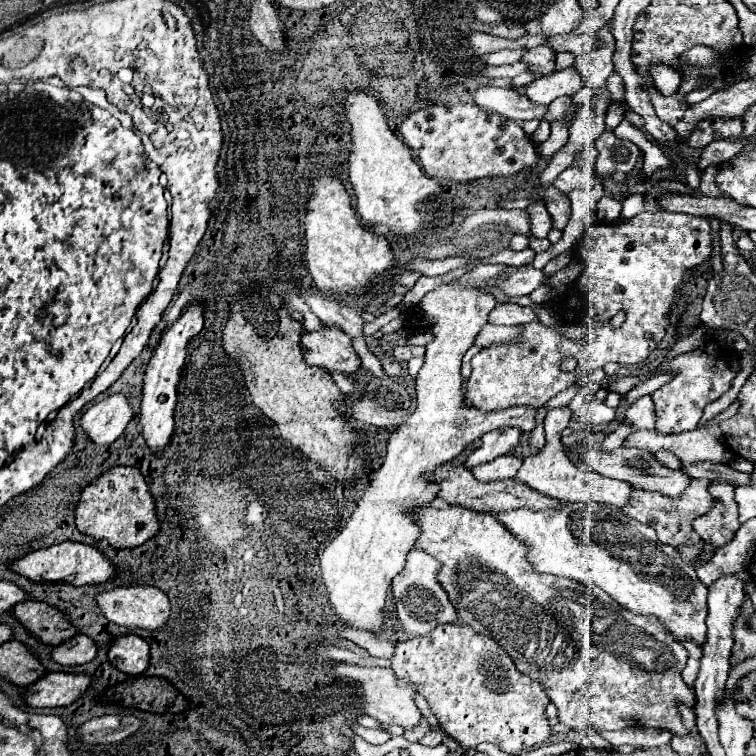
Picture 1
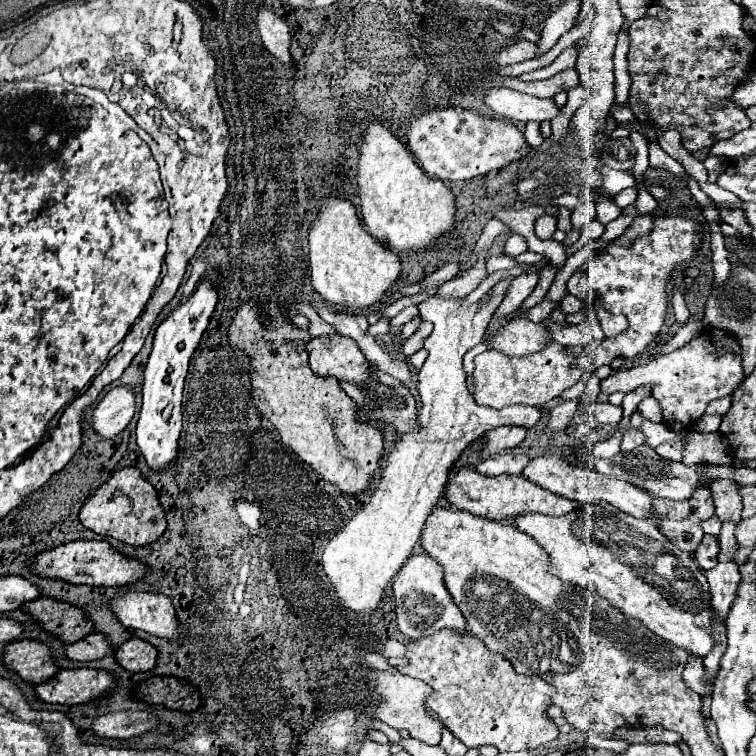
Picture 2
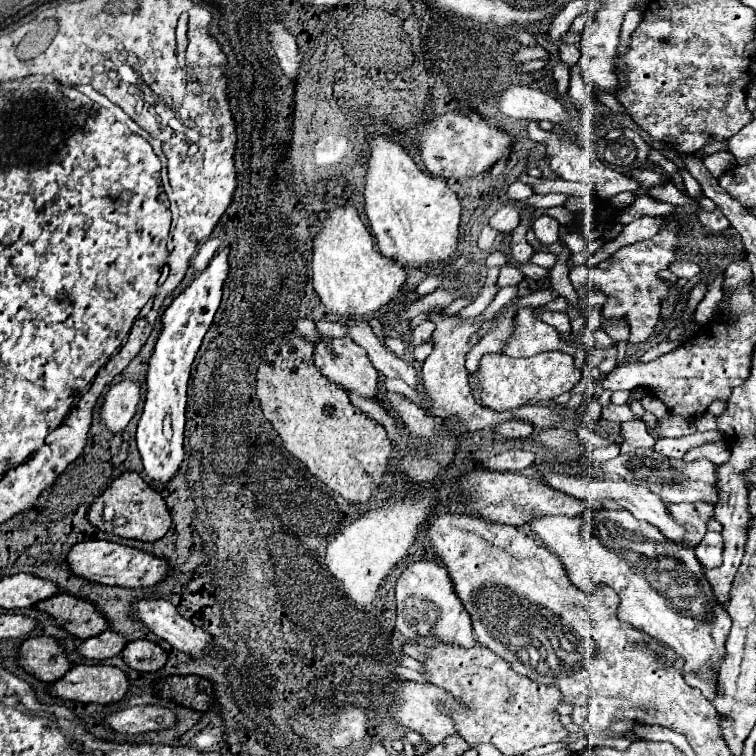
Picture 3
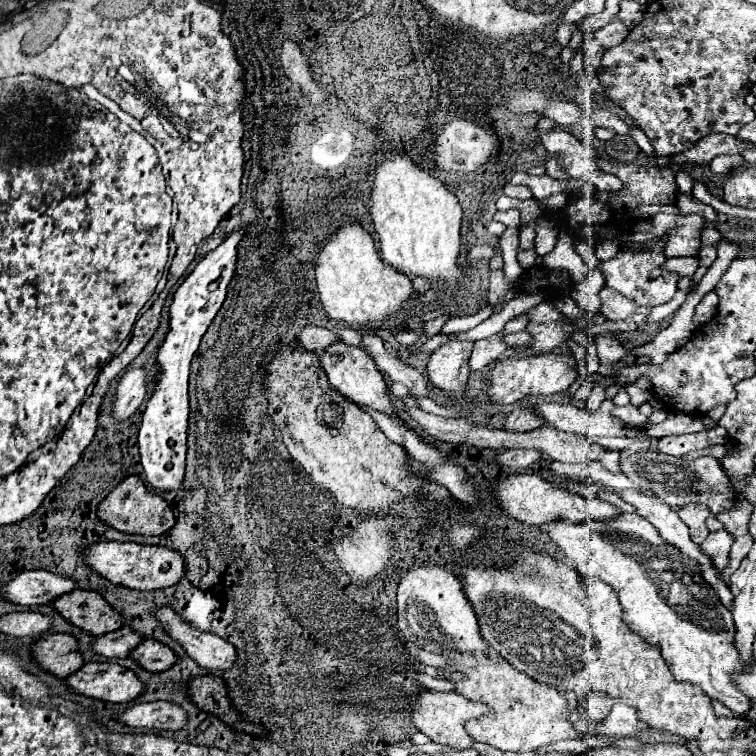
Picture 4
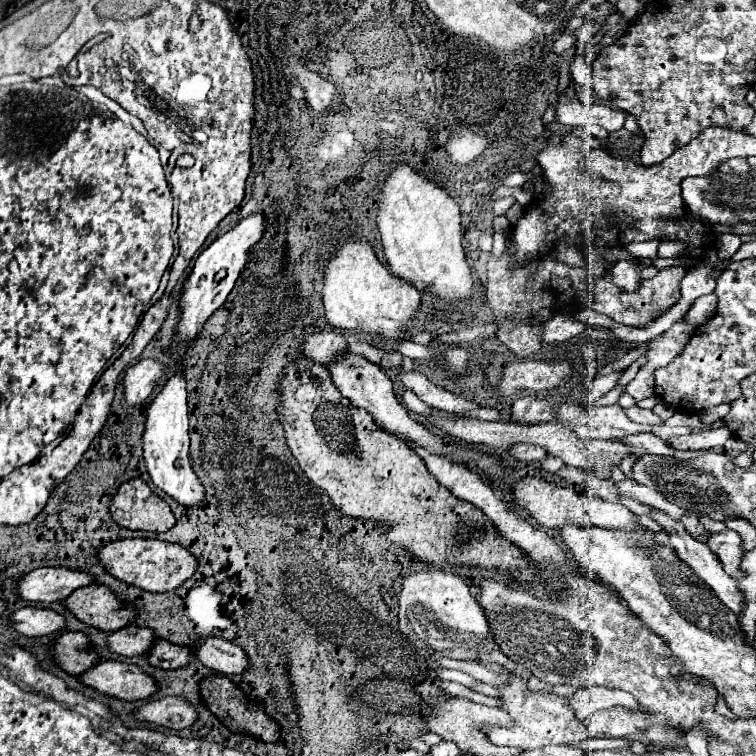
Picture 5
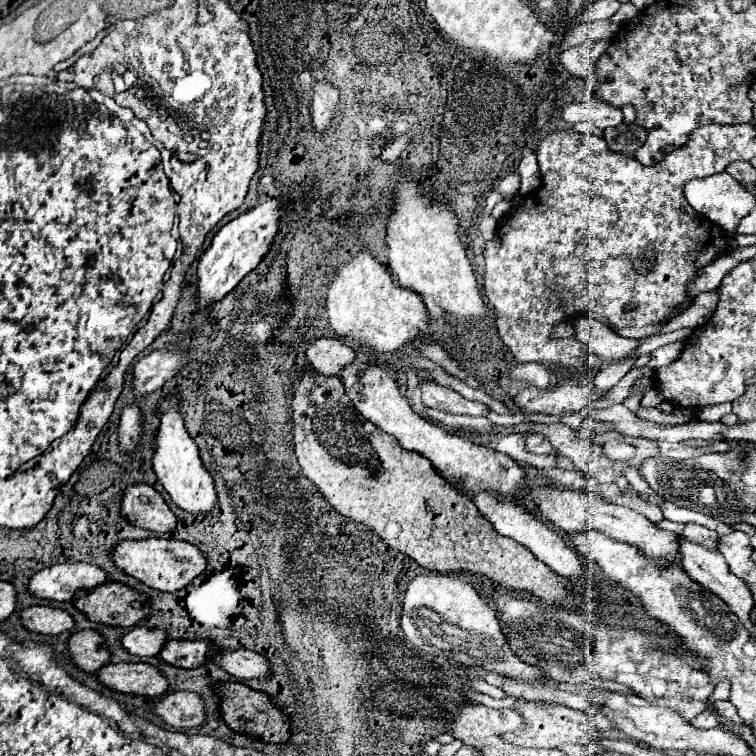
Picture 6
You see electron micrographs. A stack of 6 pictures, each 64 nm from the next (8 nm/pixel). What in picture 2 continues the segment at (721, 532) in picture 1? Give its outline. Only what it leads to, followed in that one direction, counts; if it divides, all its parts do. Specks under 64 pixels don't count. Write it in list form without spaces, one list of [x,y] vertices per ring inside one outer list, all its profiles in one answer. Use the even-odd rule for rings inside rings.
[[[710,516],[708,520],[704,520],[704,522],[702,522],[702,530],[704,530],[704,534],[712,534],[712,536],[716,536],[716,538],[718,538],[720,528],[722,528],[722,522],[720,522],[720,518],[718,518],[718,516]]]

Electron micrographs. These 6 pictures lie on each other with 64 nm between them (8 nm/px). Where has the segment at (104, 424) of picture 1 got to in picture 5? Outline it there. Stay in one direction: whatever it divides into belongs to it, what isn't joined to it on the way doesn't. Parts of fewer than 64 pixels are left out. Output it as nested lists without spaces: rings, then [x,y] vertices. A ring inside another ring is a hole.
[[[140,360],[138,364],[130,366],[124,374],[124,408],[136,408],[142,404],[158,384],[160,376],[164,376],[164,366],[156,360]]]

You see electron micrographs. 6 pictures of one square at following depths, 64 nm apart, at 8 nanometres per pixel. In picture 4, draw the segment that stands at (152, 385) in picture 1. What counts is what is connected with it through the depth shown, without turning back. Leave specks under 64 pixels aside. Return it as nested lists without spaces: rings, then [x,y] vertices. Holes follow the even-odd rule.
[[[238,230],[234,234],[230,234],[218,248],[214,248],[204,260],[200,260],[196,264],[196,268],[192,270],[192,274],[178,286],[178,290],[174,292],[174,300],[170,304],[170,328],[168,334],[164,338],[164,342],[158,348],[158,356],[156,356],[156,368],[158,374],[154,376],[154,392],[146,404],[146,410],[142,414],[142,422],[140,422],[140,430],[138,430],[138,448],[140,448],[140,456],[142,456],[142,468],[146,474],[146,480],[150,482],[150,486],[158,488],[158,490],[178,490],[182,486],[184,480],[184,460],[186,460],[186,430],[188,430],[188,374],[190,374],[190,362],[194,358],[194,354],[198,352],[200,340],[206,334],[210,322],[214,320],[216,312],[220,310],[224,298],[226,298],[226,288],[228,282],[234,276],[234,268],[236,268],[236,246],[238,242],[244,238],[246,230]]]

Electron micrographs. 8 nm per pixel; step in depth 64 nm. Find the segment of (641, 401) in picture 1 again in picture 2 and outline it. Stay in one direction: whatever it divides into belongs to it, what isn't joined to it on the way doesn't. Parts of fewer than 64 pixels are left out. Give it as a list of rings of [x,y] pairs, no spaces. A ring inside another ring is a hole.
[[[644,398],[644,400],[636,406],[636,412],[642,414],[644,420],[660,422],[660,406],[658,406],[656,400],[652,400],[652,398]]]

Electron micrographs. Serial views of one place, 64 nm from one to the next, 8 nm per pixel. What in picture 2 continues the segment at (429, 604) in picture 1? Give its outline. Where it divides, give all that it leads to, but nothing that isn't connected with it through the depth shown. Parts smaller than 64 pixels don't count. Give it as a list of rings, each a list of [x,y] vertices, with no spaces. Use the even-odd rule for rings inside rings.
[[[414,552],[402,570],[394,578],[394,604],[396,604],[396,624],[400,624],[400,632],[408,638],[422,638],[434,632],[434,606],[440,602],[452,602],[452,596],[444,588],[442,568],[436,560],[432,560],[426,552]]]

